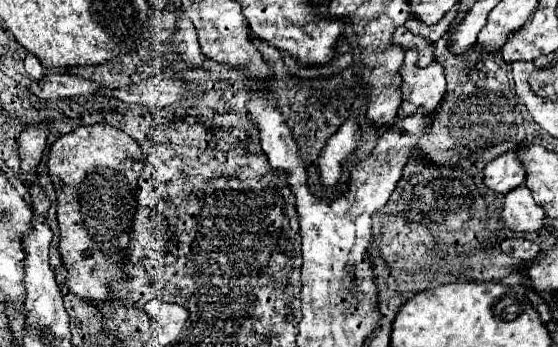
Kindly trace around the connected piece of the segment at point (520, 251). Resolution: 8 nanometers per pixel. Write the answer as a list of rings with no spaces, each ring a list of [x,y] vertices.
[[[522,237],[504,239],[504,241],[500,241],[500,247],[504,249],[504,253],[508,253],[510,257],[514,257],[514,259],[518,259],[518,261],[530,261],[530,259],[536,257],[538,251],[540,251],[540,245],[538,245],[538,243],[526,241],[526,239],[522,239]]]

